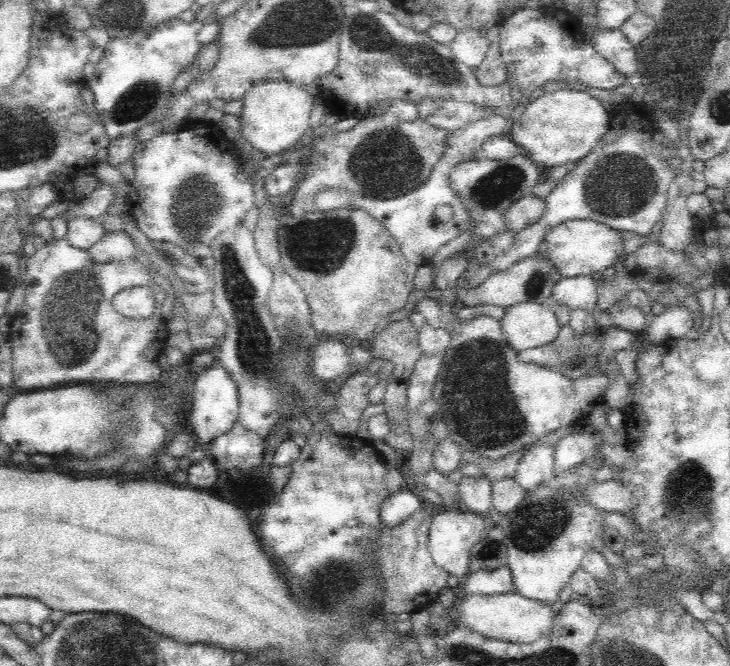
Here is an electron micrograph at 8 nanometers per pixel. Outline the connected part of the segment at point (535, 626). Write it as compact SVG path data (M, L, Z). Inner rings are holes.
M516 591L497 595L466 594L457 601L453 612L457 623L463 622L472 632L514 644L531 643L548 633L553 625L554 614L551 606L520 596Z

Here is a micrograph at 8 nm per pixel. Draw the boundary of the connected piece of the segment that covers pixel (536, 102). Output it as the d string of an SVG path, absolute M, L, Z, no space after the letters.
M558 88L545 90L538 98L531 98L525 109L513 118L507 135L539 167L560 166L567 162L578 162L588 156L600 142L600 138L610 130L610 116L602 102L588 92L578 88Z

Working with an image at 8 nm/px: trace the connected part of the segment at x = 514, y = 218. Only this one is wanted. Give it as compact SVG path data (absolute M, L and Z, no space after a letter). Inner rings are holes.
M532 194L522 196L504 212L504 229L516 233L528 228L543 216L545 208L545 200Z

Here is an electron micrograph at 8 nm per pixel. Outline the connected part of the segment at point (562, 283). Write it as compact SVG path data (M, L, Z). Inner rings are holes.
M590 275L561 278L554 285L550 298L570 310L590 310L597 306L597 282Z

